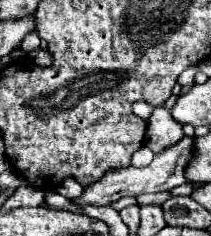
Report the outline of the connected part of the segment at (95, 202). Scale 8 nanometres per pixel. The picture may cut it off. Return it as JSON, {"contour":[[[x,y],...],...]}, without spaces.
{"contour":[[[183,138],[179,144],[159,152],[153,162],[145,168],[135,168],[135,166],[127,166],[123,170],[109,170],[109,174],[103,174],[103,178],[99,178],[97,182],[85,186],[83,194],[79,198],[75,198],[73,202],[79,206],[109,206],[113,202],[117,202],[123,196],[139,196],[143,192],[165,192],[165,190],[173,190],[175,186],[185,184],[185,166],[187,162],[193,158],[193,138]]]}

